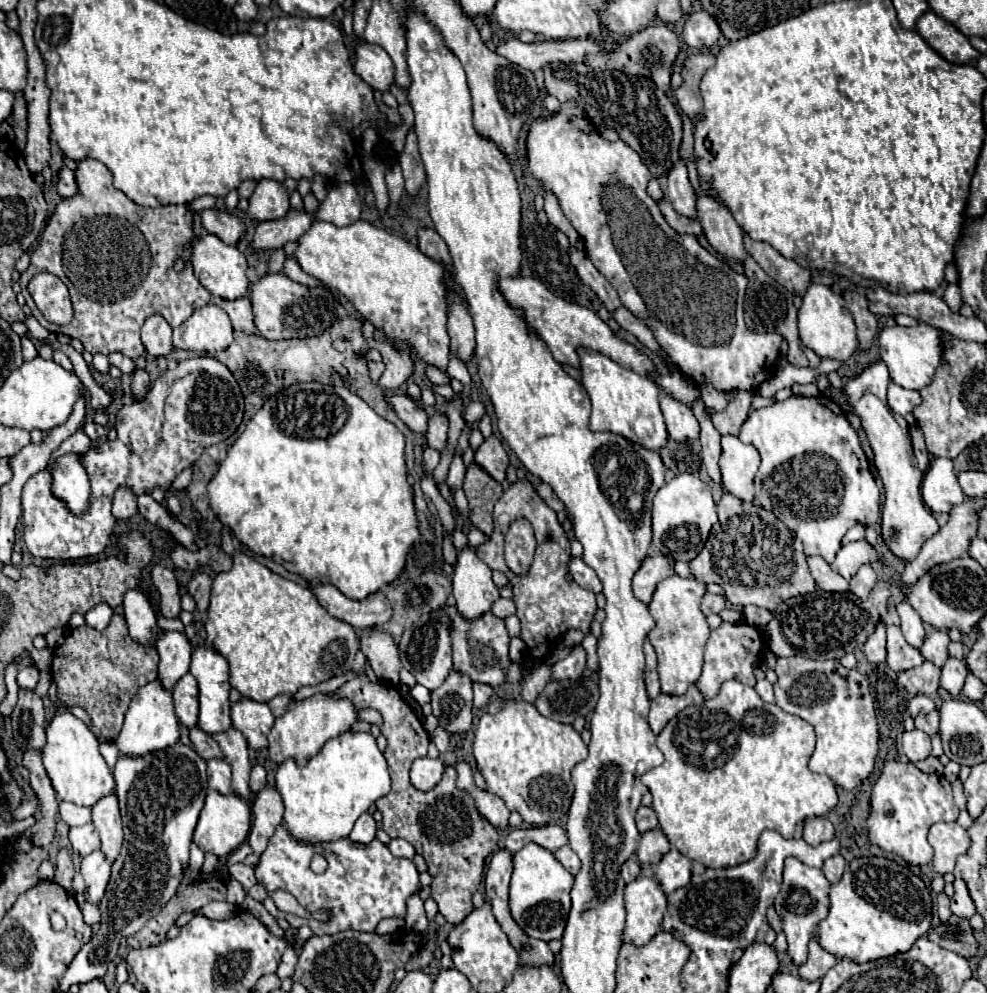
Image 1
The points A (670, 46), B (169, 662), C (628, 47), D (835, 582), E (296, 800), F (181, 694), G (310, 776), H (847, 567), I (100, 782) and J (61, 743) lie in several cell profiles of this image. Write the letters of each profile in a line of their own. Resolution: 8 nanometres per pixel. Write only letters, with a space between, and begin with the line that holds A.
A C
B
D
E G
F
H
I J

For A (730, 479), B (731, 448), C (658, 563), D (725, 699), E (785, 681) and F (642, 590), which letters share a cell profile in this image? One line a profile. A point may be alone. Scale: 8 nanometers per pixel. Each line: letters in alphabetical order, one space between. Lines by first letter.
A B
C F
D
E

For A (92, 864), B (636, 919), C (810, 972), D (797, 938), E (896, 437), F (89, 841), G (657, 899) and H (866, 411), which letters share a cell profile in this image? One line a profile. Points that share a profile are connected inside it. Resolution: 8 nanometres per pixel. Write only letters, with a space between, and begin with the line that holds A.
A
B G
C
D
E H
F

